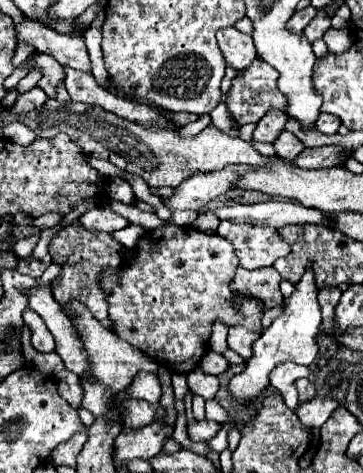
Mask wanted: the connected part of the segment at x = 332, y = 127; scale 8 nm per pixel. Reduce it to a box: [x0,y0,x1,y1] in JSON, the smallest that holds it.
[317,114,341,134]

